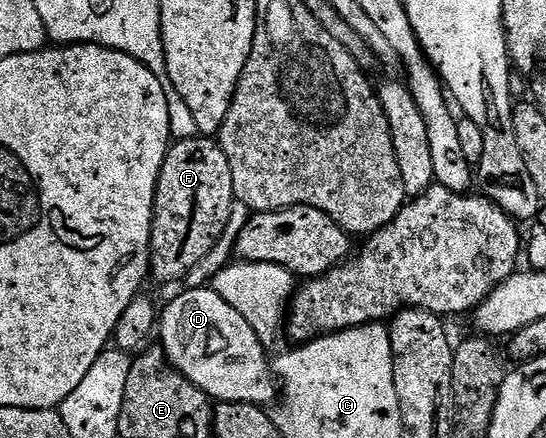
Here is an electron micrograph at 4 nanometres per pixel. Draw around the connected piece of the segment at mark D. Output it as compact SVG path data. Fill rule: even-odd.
M212 287L186 289L160 313L160 344L171 365L178 369L196 387L200 387L215 402L237 403L266 407L276 397L276 377L272 372L271 358L266 358L267 346L257 337L244 315L236 311Z

